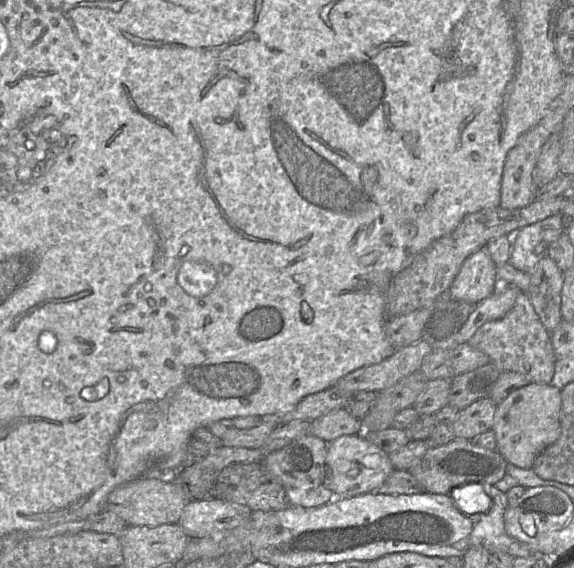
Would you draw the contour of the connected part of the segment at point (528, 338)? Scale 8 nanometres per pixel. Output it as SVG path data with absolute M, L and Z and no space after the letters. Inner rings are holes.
M525 292L518 294L515 305L504 317L483 324L467 343L485 353L502 372L521 373L530 383L550 384L552 380L555 356L551 333L541 323Z

